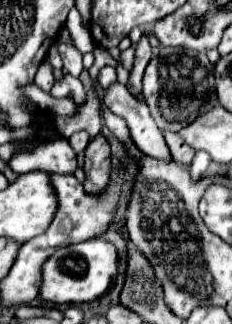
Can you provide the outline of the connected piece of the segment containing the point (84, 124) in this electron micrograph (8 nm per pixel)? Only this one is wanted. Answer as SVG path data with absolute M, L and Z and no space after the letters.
M83 69L79 78L87 92L86 103L77 106L76 115L72 117L57 117L55 119L55 126L60 127L57 128L58 131L66 138L79 130L85 130L93 137L100 133L102 126L101 101L95 92L88 70Z

